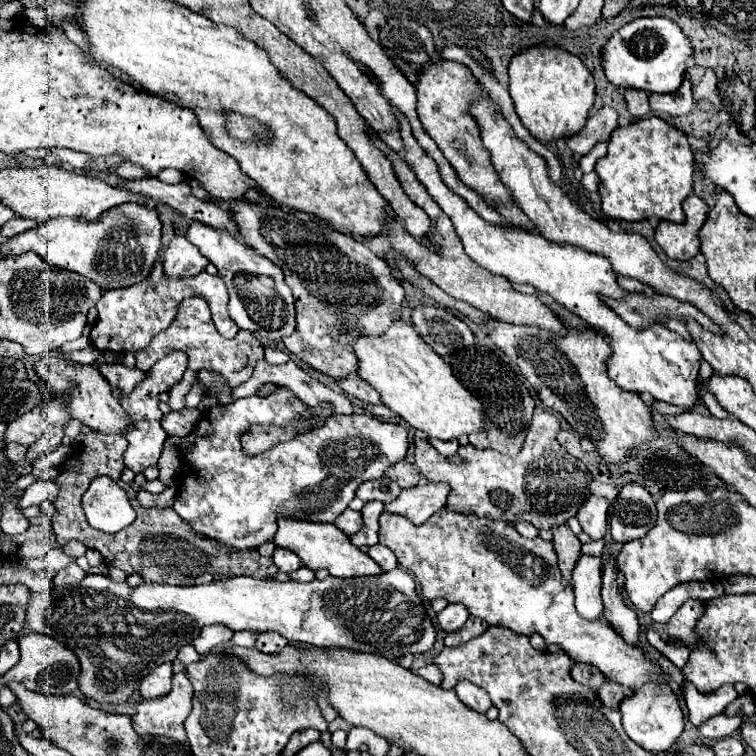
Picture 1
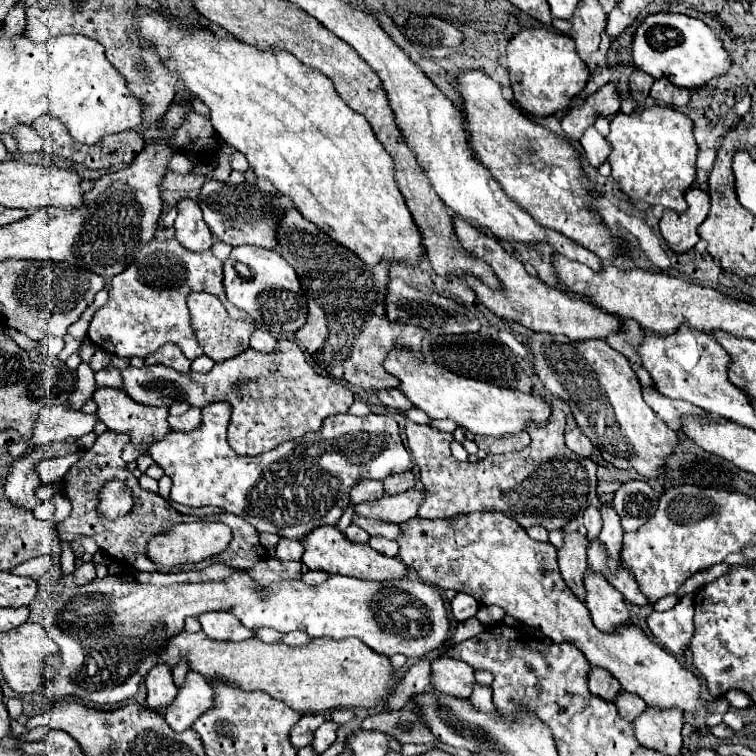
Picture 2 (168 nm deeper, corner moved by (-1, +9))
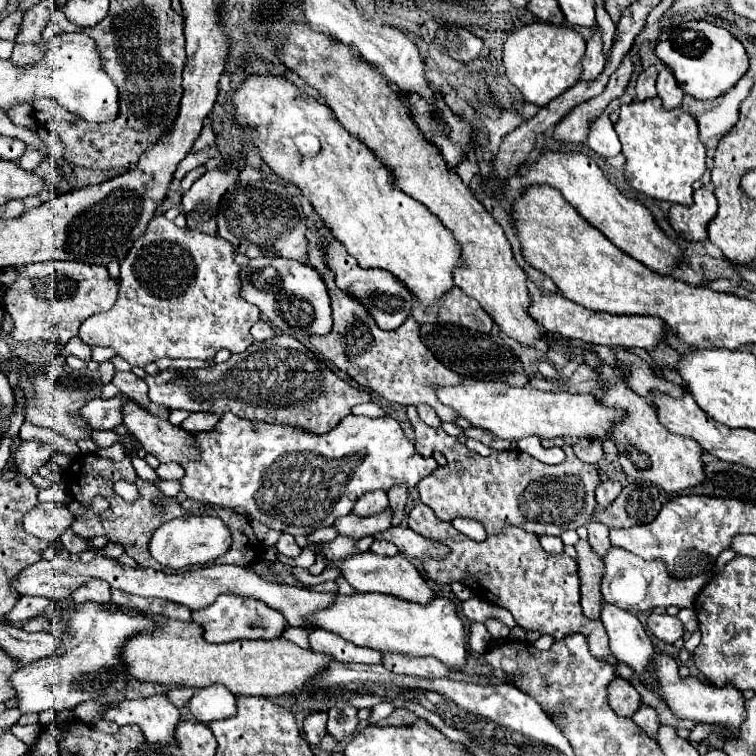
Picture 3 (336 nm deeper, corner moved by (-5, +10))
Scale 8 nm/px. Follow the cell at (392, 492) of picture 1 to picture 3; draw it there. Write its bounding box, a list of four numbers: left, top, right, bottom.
[352,490,388,516]

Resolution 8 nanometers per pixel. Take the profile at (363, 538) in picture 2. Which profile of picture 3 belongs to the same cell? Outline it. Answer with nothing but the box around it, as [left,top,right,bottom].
[320,536,374,560]

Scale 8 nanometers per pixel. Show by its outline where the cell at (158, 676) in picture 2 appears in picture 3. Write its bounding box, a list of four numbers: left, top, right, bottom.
[100,692,180,744]

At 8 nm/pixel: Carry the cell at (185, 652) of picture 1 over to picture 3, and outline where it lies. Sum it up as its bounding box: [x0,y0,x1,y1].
[168,688,194,708]

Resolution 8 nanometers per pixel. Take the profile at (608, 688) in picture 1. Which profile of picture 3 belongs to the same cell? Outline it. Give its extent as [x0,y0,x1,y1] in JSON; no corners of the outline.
[632,704,660,738]

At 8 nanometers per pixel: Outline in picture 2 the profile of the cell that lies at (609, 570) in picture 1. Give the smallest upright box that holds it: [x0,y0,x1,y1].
[600,503,622,571]

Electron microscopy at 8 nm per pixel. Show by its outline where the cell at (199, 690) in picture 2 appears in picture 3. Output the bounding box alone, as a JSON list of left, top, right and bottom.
[186,684,236,724]

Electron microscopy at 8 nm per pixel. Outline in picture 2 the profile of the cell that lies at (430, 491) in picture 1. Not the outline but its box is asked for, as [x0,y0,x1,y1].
[354,491,422,523]

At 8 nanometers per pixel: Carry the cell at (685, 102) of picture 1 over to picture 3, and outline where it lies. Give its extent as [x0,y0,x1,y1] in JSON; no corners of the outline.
[658,68,684,108]

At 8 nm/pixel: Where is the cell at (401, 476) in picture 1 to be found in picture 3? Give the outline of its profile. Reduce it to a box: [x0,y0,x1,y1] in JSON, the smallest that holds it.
[388,484,408,524]

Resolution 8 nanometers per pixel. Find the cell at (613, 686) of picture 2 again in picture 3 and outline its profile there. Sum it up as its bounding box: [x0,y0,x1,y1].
[608,678,640,718]

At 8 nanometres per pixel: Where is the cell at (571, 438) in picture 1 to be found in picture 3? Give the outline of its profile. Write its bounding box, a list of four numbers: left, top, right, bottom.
[572,438,602,464]

